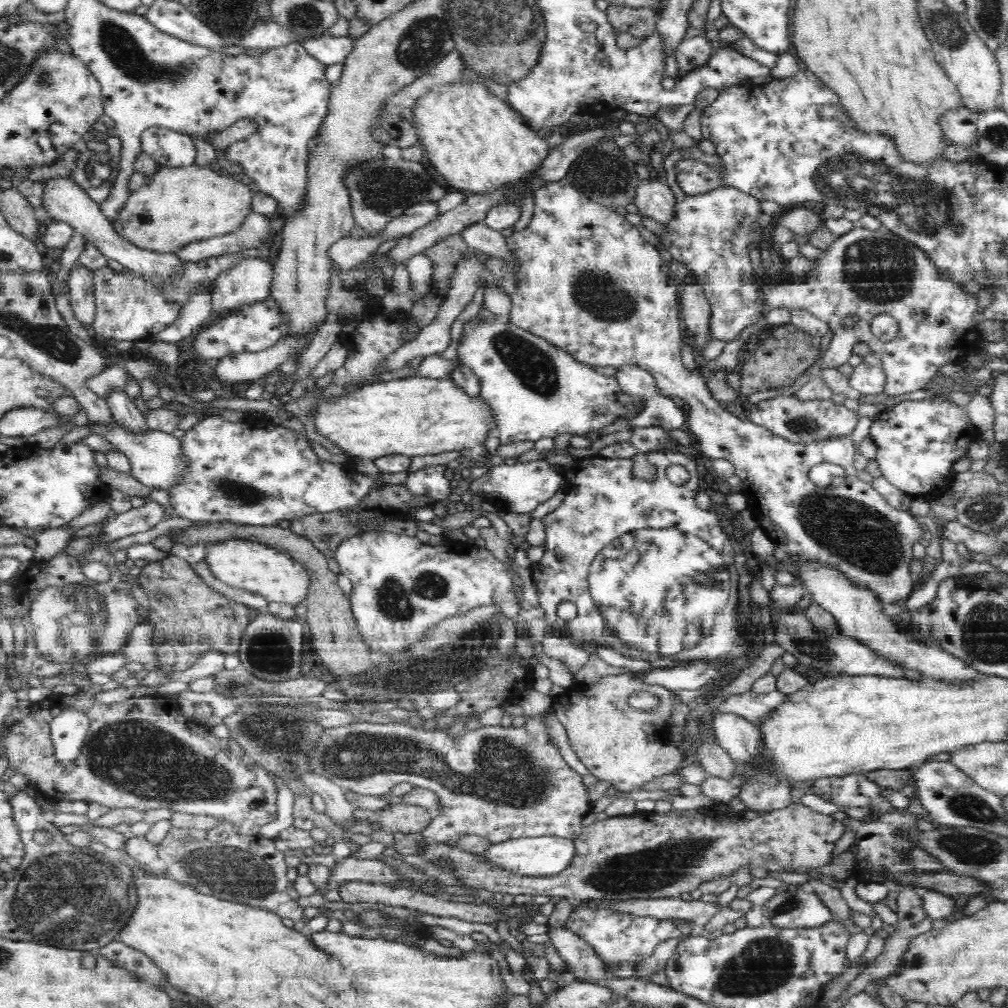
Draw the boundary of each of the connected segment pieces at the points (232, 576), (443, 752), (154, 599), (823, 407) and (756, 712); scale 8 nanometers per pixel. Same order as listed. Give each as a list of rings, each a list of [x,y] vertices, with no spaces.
[[[226,541],[208,547],[207,561],[212,572],[222,582],[252,592],[266,600],[278,604],[298,606],[304,603],[309,593],[311,578],[309,572],[299,562],[284,554],[254,542]]]
[[[552,706],[538,714],[526,715],[522,726],[471,726],[455,738],[450,737],[446,731],[425,731],[410,724],[381,724],[355,719],[342,726],[322,728],[322,732],[308,744],[307,766],[312,771],[331,778],[342,789],[347,787],[351,792],[362,796],[378,797],[400,782],[409,782],[414,788],[431,790],[438,801],[439,814],[422,832],[430,841],[458,842],[466,836],[486,838],[491,846],[538,836],[575,841],[584,833],[584,816],[592,812],[590,794],[582,775],[568,765],[560,748],[552,742],[554,738],[546,724],[548,714],[554,716]]]
[[[167,553],[166,558],[146,562],[138,576],[140,588],[149,596],[149,624],[154,629],[154,644],[161,670],[170,675],[191,669],[207,652],[234,654],[239,651],[247,626],[252,624],[261,611],[227,599],[210,588],[192,566],[181,557]]]
[[[780,396],[752,405],[749,412],[750,421],[758,426],[771,430],[778,436],[783,436],[792,442],[812,442],[826,436],[842,436],[851,434],[854,430],[859,414],[848,410],[844,405],[824,402],[799,402],[795,396]]]
[[[778,689],[761,694],[750,690],[744,694],[732,695],[721,703],[721,711],[738,715],[751,723],[762,726],[763,722],[773,719],[775,712],[783,707],[785,702],[791,701],[790,697],[790,694],[784,694]]]

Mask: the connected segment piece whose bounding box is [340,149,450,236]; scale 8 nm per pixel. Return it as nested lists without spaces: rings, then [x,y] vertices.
[[[380,150],[378,156],[369,160],[354,160],[342,166],[340,181],[350,195],[350,211],[353,219],[370,236],[380,234],[392,218],[403,215],[416,203],[430,201],[437,203],[450,194],[440,186],[424,168],[422,163],[414,162],[404,156],[397,160],[387,158]]]

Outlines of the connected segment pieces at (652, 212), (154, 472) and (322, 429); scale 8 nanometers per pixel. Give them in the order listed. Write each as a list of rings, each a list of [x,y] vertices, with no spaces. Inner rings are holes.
[[[652,175],[648,179],[639,179],[634,190],[632,202],[636,204],[639,214],[666,224],[672,218],[674,193],[660,177]]]
[[[116,425],[113,429],[98,429],[92,427],[95,434],[103,435],[108,441],[115,444],[122,454],[129,458],[132,466],[132,477],[152,489],[168,489],[176,480],[177,475],[183,470],[180,459],[180,445],[178,438],[162,431],[152,431],[147,435],[128,435],[124,429]]]
[[[421,375],[368,386],[334,404],[325,404],[321,399],[314,421],[320,434],[344,448],[353,459],[356,456],[374,459],[388,454],[412,457],[452,450],[462,452],[484,446],[490,436],[498,436],[499,423],[498,415],[482,395],[470,396],[450,378]]]

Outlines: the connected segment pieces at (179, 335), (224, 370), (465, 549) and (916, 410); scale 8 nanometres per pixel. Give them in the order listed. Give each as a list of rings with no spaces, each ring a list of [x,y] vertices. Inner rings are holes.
[[[210,295],[193,296],[180,311],[176,322],[166,326],[159,334],[152,336],[149,340],[155,342],[175,343],[202,331],[204,322],[213,318],[210,312]]]
[[[282,340],[273,348],[258,353],[230,353],[218,361],[214,376],[221,383],[242,385],[245,382],[257,382],[267,377],[279,365],[291,358],[299,344],[295,340]]]
[[[370,531],[344,540],[335,550],[335,559],[341,574],[353,584],[349,598],[363,641],[373,651],[388,656],[404,650],[407,645],[422,640],[427,630],[449,617],[465,614],[473,608],[499,604],[502,615],[510,620],[518,616],[519,604],[512,579],[498,559],[488,549],[468,546],[466,541],[456,543],[441,539],[435,543],[421,543],[415,536],[394,534],[384,531]]]
[[[946,396],[906,400],[874,418],[868,432],[876,446],[876,462],[894,487],[909,496],[935,497],[948,489],[954,478],[954,462],[968,456],[968,446],[982,440],[982,430],[974,425],[968,406],[960,406]]]

